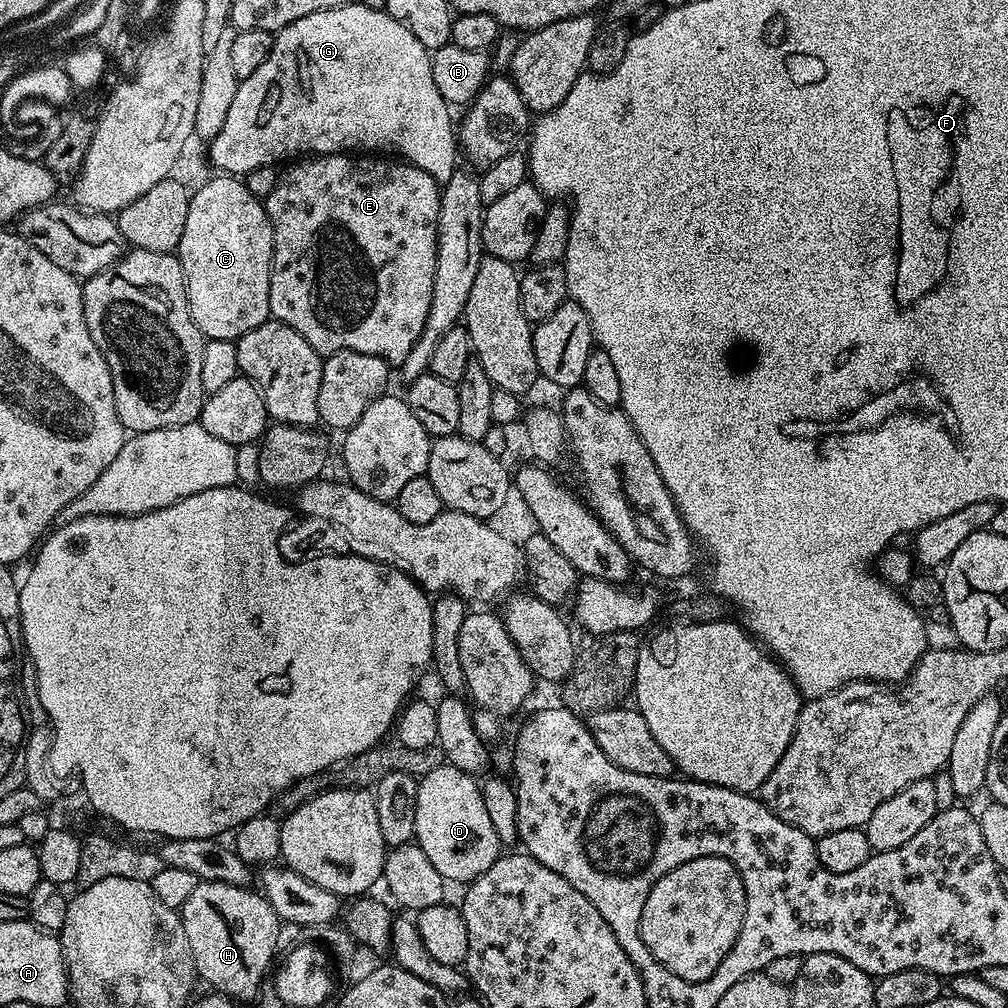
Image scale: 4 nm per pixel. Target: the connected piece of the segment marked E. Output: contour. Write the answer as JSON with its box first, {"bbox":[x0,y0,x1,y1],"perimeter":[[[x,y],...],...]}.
{"bbox":[262,154,441,366],"perimeter":[[[337,154],[334,156],[313,155],[311,158],[301,159],[299,162],[293,163],[288,167],[292,166],[293,168],[288,168],[285,172],[281,171],[279,173],[274,190],[270,190],[270,194],[263,197],[262,200],[266,214],[272,223],[272,273],[270,274],[270,310],[272,311],[272,316],[279,320],[280,323],[290,326],[294,330],[298,330],[298,334],[302,334],[302,338],[306,338],[306,342],[310,342],[310,346],[314,346],[314,350],[319,352],[321,357],[327,358],[334,352],[354,350],[362,354],[374,354],[378,358],[388,361],[389,365],[399,366],[406,358],[406,354],[410,354],[410,346],[414,346],[414,342],[418,340],[424,329],[426,314],[430,310],[430,298],[434,294],[434,270],[436,269],[436,247],[438,246],[438,206],[440,205],[441,185],[437,184],[434,178],[430,178],[430,174],[426,174],[426,170],[409,164],[403,159],[377,158],[372,154]]]}

